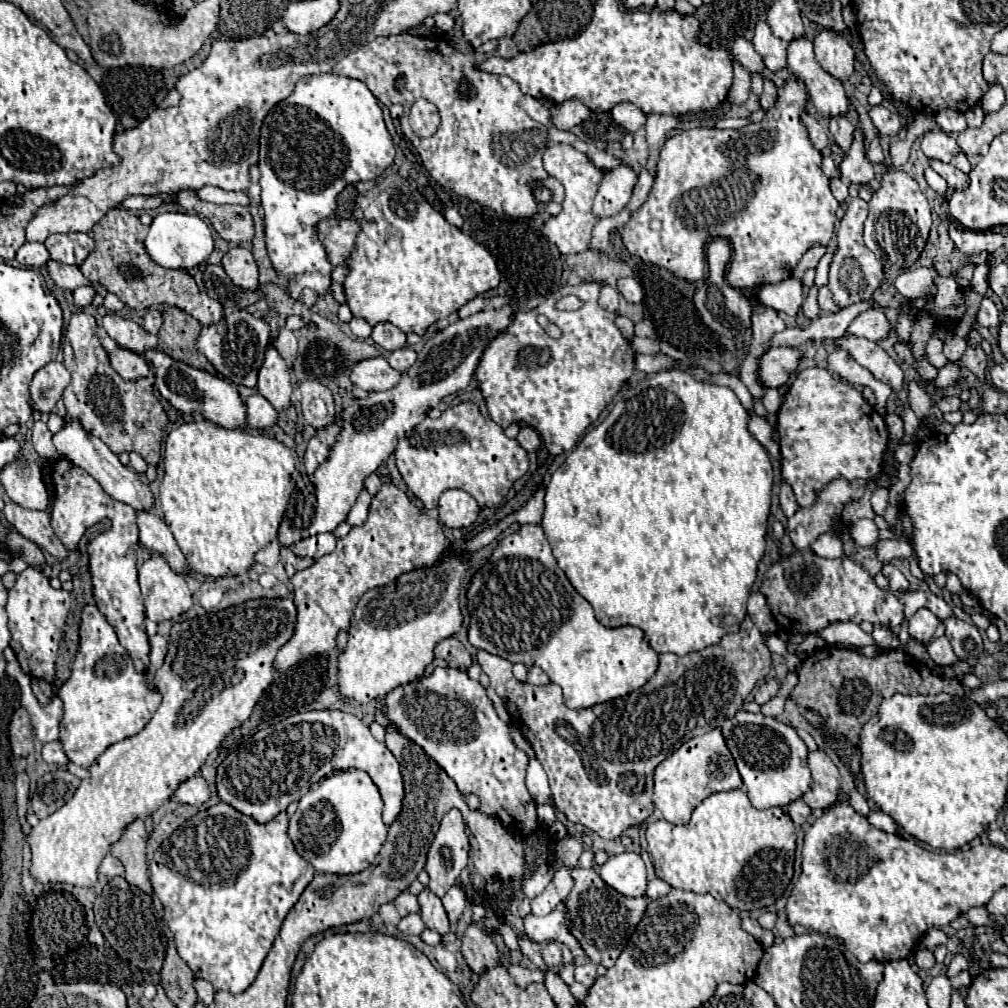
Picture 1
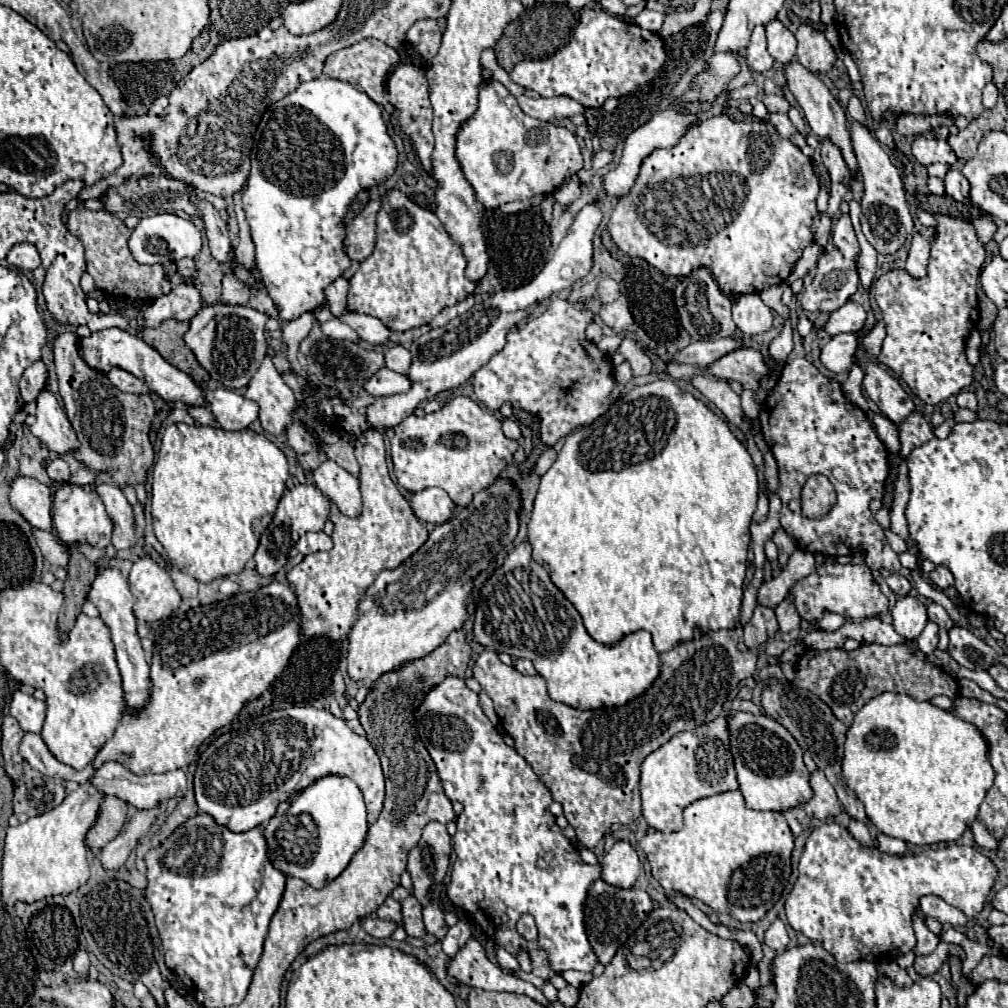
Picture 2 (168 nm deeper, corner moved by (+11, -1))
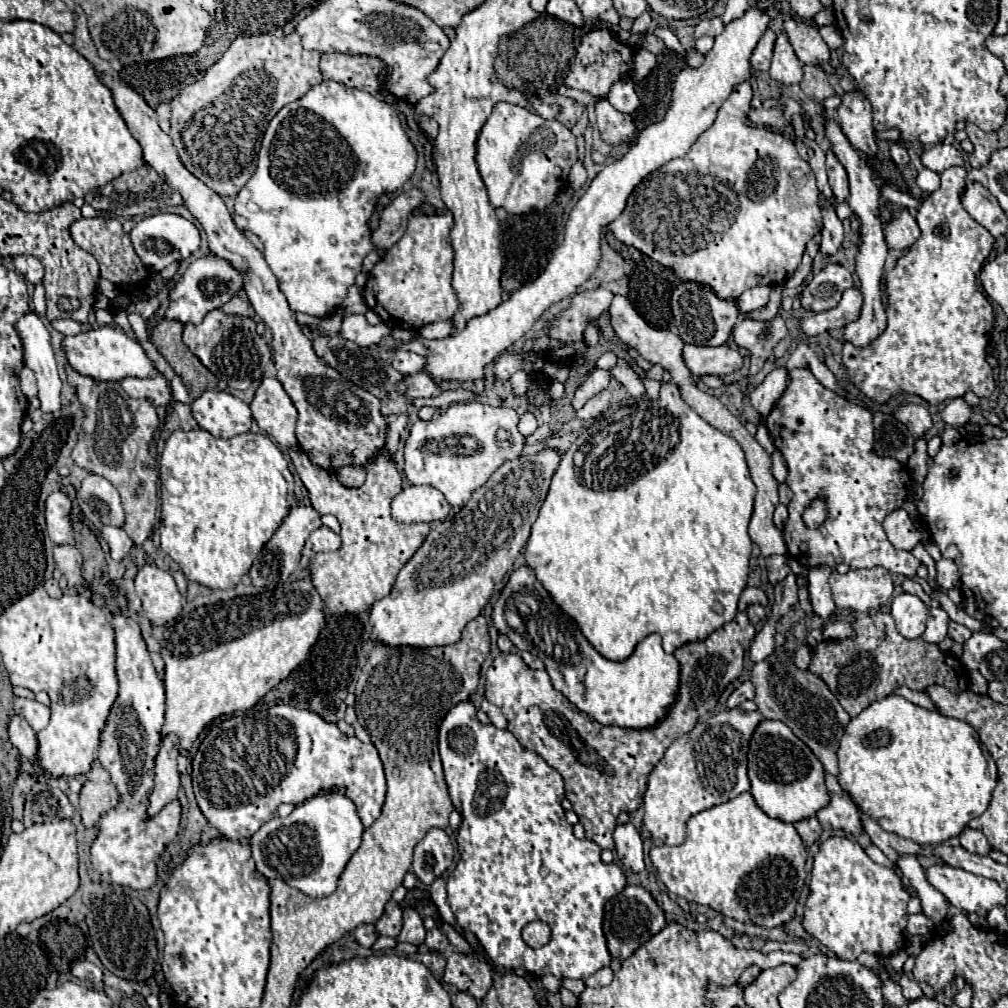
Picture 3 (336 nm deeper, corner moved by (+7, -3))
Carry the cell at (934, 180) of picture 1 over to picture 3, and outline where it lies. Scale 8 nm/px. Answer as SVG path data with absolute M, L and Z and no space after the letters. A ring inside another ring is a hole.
M950 167L940 177L942 185L918 207L916 223L920 227L920 237L886 275L886 329L866 347L856 347L846 341L842 349L842 365L850 383L880 405L900 393L918 395L930 405L940 405L946 399L964 397L966 391L972 391L978 397L990 397L996 387L992 367L986 361L986 347L994 329L994 311L978 287L978 273L992 251L994 237L962 207L962 193L968 185L966 169Z

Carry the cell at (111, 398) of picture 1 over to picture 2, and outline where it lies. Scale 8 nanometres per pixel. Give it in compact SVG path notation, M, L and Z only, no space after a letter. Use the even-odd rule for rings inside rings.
M74 329L60 333L54 341L54 369L58 375L60 397L64 399L66 415L76 429L80 449L74 457L90 469L108 469L114 483L122 489L124 485L136 485L146 481L146 473L154 461L154 449L150 443L150 425L154 419L154 403L148 393L122 393L110 379L86 365L78 351L80 337Z

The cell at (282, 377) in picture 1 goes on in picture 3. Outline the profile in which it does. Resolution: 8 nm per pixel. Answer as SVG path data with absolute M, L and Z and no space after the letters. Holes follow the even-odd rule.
M264 377L256 389L256 397L250 403L252 417L256 419L262 433L274 439L278 445L292 447L296 445L296 419L298 411L290 401L288 393L282 389L276 377Z

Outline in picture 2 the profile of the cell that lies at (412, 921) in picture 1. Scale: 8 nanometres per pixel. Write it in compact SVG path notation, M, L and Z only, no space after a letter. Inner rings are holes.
M364 919L362 927L366 933L370 933L372 937L390 937L400 923L394 921L386 921L386 919Z

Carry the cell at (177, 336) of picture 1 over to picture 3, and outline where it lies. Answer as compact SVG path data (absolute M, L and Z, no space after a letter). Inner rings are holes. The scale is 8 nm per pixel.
M164 319L152 331L152 343L170 367L184 381L184 387L192 399L200 397L206 389L218 389L218 379L186 349L182 341L184 325L180 321Z

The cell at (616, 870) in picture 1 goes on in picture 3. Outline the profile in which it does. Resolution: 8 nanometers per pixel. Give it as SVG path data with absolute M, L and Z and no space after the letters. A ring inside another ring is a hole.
M622 823L614 831L616 855L618 859L630 867L630 871L640 873L644 869L644 853L642 853L642 839L638 829L632 823Z

